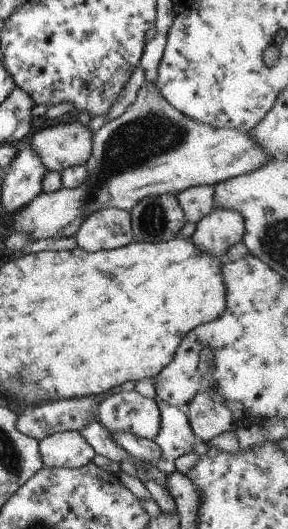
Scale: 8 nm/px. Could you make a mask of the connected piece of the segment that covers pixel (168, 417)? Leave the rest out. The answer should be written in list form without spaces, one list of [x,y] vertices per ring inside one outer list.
[[[154,399],[159,412],[159,430],[153,438],[161,456],[153,462],[164,476],[173,473],[173,461],[184,454],[192,455],[194,435],[190,430],[184,409],[170,406],[167,402]]]

